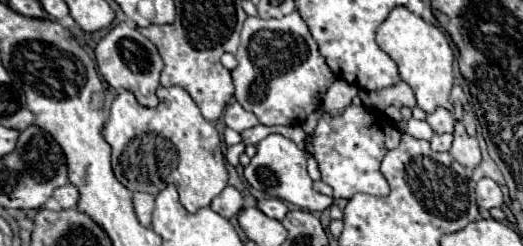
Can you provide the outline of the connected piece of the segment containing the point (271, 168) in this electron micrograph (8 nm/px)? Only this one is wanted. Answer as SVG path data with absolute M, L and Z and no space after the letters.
M269 134L257 144L257 154L251 158L251 164L245 168L245 178L255 190L291 202L309 212L323 212L333 204L331 198L313 190L313 180L307 174L307 160L303 150L297 144L293 144L289 138L283 138L281 134Z

